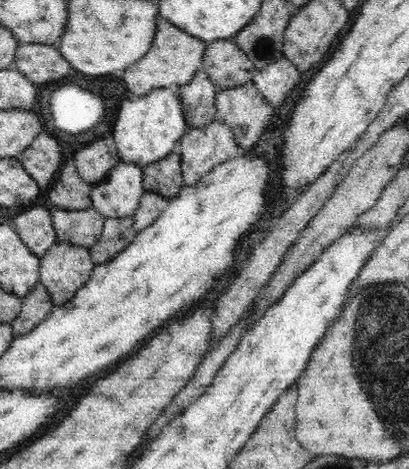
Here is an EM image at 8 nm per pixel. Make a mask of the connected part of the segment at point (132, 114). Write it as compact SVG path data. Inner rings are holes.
M171 85L163 89L151 89L151 93L135 97L135 101L125 99L119 109L112 134L121 161L143 168L149 163L165 159L173 149L178 148L183 133L188 129L177 87Z

